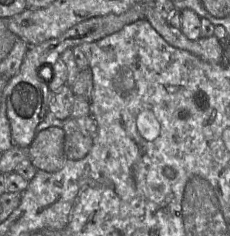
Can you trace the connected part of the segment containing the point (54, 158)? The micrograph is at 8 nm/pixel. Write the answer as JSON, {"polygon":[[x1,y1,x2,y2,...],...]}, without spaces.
{"polygon":[[49,127,37,133,28,148,29,160,37,170,58,172,64,166,64,130]]}

